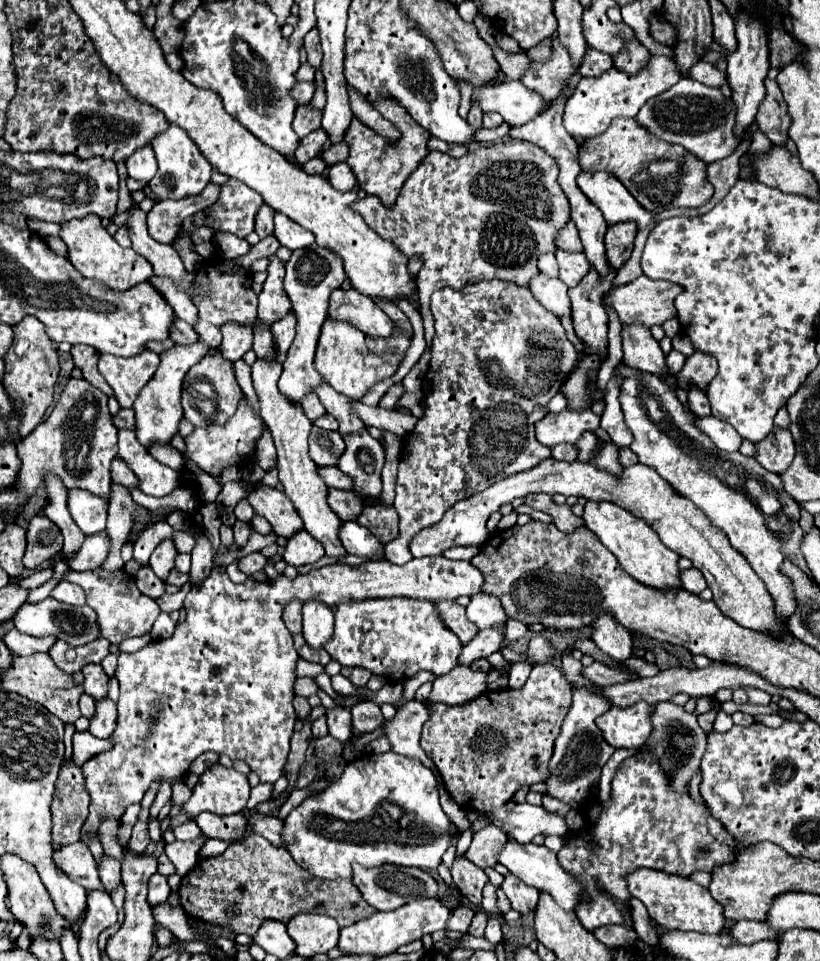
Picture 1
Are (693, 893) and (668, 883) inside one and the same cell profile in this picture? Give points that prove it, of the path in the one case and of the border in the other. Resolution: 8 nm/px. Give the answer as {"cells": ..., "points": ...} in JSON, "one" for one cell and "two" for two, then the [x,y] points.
{"cells":"one","points":[[669,883]]}

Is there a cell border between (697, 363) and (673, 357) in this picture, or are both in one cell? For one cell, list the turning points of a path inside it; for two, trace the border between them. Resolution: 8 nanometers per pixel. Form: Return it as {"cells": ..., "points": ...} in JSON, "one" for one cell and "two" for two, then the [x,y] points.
{"cells":"two","points":[[673,377],[675,377],[675,375],[678,374],[678,372],[680,372],[680,370],[684,367],[687,358]]}

